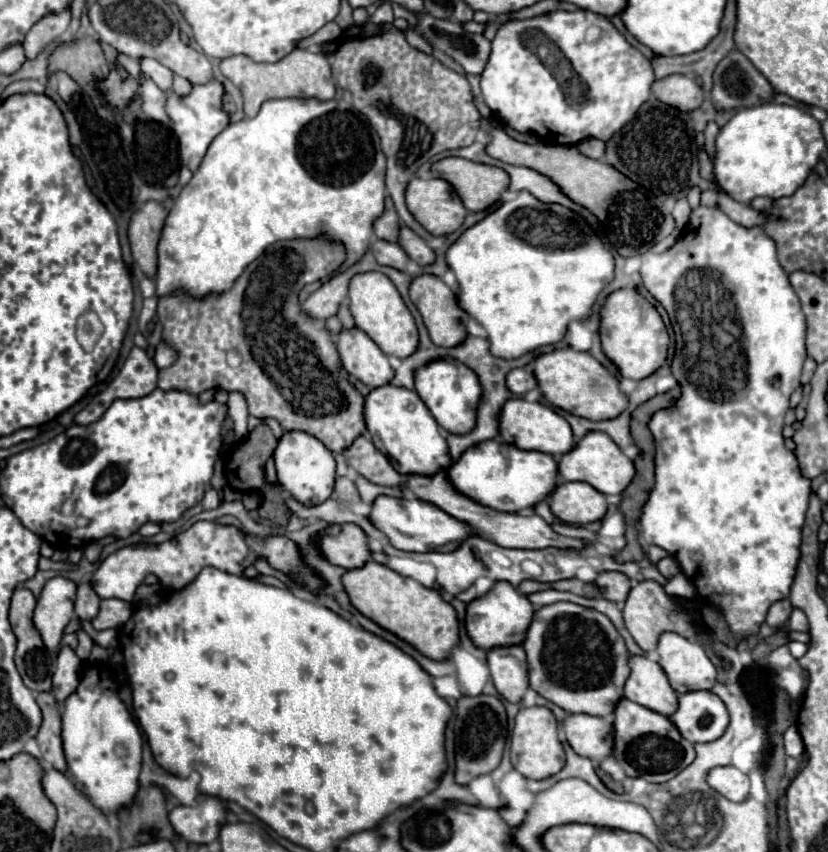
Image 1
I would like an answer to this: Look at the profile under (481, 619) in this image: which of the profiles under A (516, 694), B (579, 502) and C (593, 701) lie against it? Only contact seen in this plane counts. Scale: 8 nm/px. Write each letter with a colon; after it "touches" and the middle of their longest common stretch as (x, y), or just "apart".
A: touches (504, 646)
B: apart
C: touches (528, 627)

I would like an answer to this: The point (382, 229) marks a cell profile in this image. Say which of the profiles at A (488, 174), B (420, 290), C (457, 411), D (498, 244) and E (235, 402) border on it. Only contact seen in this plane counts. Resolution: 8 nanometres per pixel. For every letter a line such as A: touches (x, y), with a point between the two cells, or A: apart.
A: apart
B: apart
C: apart
D: apart
E: apart

